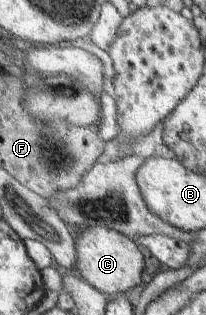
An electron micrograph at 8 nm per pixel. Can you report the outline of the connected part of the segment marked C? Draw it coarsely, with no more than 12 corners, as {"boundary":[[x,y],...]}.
{"boundary":[[83,227],[75,272],[106,295],[145,280],[136,241]]}

